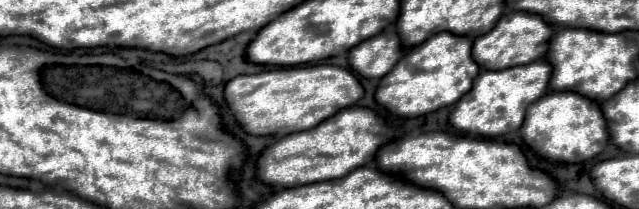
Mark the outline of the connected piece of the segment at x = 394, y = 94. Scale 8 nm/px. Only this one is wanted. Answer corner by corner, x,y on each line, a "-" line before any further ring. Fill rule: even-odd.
432,35
426,43
412,47
402,55
402,59
388,71
374,93
374,99
390,115
398,119
414,119
440,107
454,105
466,91
470,91
470,79
480,73
472,55
472,39
458,35

